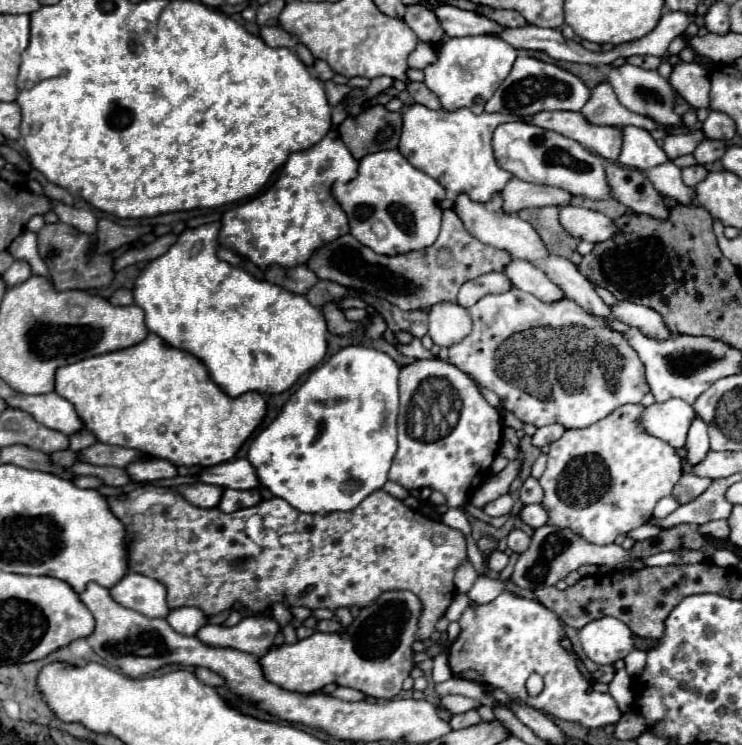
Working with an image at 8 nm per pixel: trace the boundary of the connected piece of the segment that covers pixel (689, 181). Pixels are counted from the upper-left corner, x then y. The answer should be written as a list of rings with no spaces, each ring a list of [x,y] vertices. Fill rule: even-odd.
[[[700,164],[688,166],[681,170],[682,180],[688,187],[694,187],[698,182],[702,182],[702,178],[706,178],[706,174],[708,174],[708,170]]]

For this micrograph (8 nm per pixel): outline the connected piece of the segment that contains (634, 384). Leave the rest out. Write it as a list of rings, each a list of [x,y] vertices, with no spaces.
[[[512,288],[506,294],[488,294],[468,312],[474,320],[474,330],[462,342],[450,346],[448,362],[472,376],[482,388],[496,392],[502,398],[502,406],[526,424],[540,428],[558,422],[566,428],[586,428],[624,404],[640,404],[642,396],[650,392],[644,380],[644,366],[622,334],[610,330],[602,318],[586,314],[570,298],[552,306]]]

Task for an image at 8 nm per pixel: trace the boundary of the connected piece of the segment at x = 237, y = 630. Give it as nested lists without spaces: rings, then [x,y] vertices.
[[[268,614],[246,616],[236,626],[202,626],[198,630],[198,640],[214,648],[234,648],[254,656],[264,656],[272,646],[272,640],[280,626]]]

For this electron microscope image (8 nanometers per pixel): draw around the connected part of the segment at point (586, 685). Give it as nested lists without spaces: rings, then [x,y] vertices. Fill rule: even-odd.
[[[504,590],[490,604],[484,604],[484,606],[470,604],[464,610],[464,614],[460,616],[458,624],[460,624],[460,636],[448,648],[448,666],[454,676],[460,678],[460,676],[464,676],[464,670],[472,670],[472,672],[468,672],[468,678],[474,678],[480,684],[490,684],[490,686],[504,690],[510,696],[510,700],[524,702],[548,716],[554,716],[554,718],[560,718],[566,722],[576,722],[584,728],[604,728],[604,726],[616,724],[620,720],[622,712],[618,710],[614,698],[610,694],[594,692],[590,682],[580,672],[576,654],[566,650],[560,644],[564,638],[568,638],[560,616],[554,614],[552,610],[548,610],[546,606],[542,606],[538,600],[520,598],[520,596]],[[532,672],[538,672],[544,678],[544,690],[540,696],[528,696],[528,692],[524,688],[524,682],[528,680],[528,676]]]

